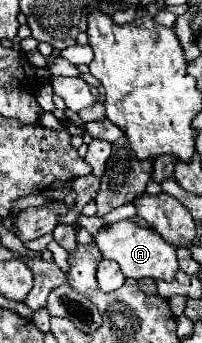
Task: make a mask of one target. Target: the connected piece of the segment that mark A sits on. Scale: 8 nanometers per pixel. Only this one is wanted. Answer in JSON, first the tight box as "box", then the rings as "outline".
{"box":[94,219,178,281],"outline":[[[124,219],[124,221],[112,223],[108,227],[102,227],[94,235],[94,243],[98,245],[104,259],[114,259],[120,265],[120,269],[126,277],[132,277],[132,279],[152,277],[152,279],[172,281],[176,271],[178,271],[176,249],[170,243],[162,241],[162,237],[158,237],[158,233],[154,233],[152,229],[140,227],[134,221]]]}

